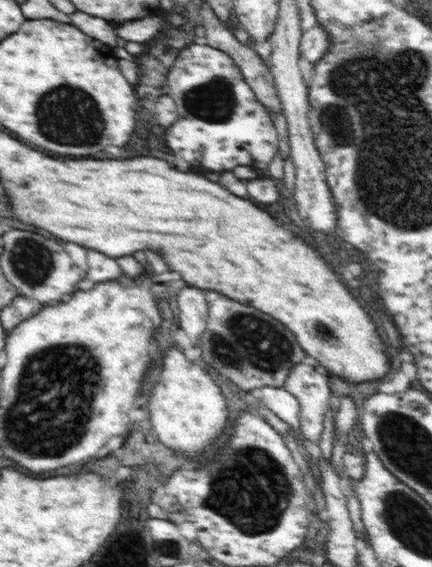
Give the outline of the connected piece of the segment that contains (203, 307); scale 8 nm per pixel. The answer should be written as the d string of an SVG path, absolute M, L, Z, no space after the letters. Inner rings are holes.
M184 287L177 293L179 328L199 346L199 338L206 327L208 304L200 288Z

